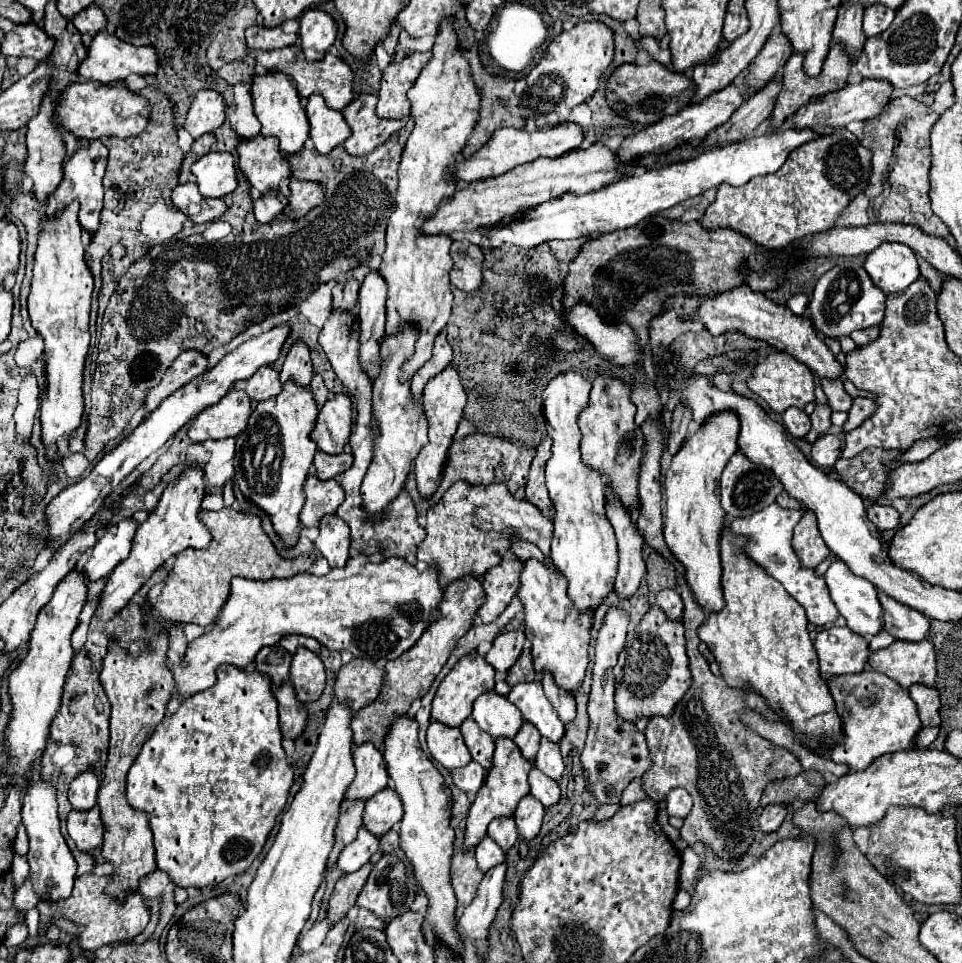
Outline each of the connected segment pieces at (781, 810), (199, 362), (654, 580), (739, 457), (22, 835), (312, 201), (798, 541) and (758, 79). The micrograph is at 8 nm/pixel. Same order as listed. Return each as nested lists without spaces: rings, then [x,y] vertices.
[[[786,804],[766,806],[764,812],[762,812],[760,818],[758,818],[760,830],[764,830],[764,832],[774,832],[774,830],[778,830],[778,828],[782,826],[786,814],[788,814],[788,806],[786,806]]]
[[[184,350],[174,360],[170,370],[166,370],[162,382],[158,386],[154,386],[154,390],[150,390],[150,394],[146,396],[146,410],[148,412],[154,410],[166,396],[170,396],[178,388],[182,388],[186,382],[198,378],[198,374],[202,374],[202,370],[206,370],[206,368],[208,368],[206,354],[202,354],[198,350]]]
[[[652,552],[646,558],[646,566],[648,566],[646,580],[648,580],[648,588],[650,588],[652,594],[676,588],[676,570],[666,558]]]
[[[740,450],[730,458],[730,462],[724,468],[722,480],[720,480],[720,492],[722,492],[722,508],[728,516],[750,516],[754,512],[760,512],[762,508],[776,502],[776,496],[784,490],[782,482],[776,478],[776,474],[756,462],[750,462]]]
[[[18,826],[18,834],[14,838],[14,852],[16,854],[26,854],[28,852],[28,834],[24,830],[24,826]]]
[[[292,178],[286,216],[302,218],[312,208],[320,206],[322,200],[324,200],[324,186],[320,182],[308,182],[308,180],[294,180]]]
[[[810,510],[804,512],[802,520],[794,528],[792,548],[804,568],[816,568],[820,562],[824,562],[830,556],[830,550],[818,532],[818,522],[814,512]]]
[[[776,32],[768,38],[766,46],[760,50],[760,54],[754,58],[754,62],[748,68],[748,82],[756,88],[762,88],[780,68],[786,64],[786,60],[792,56],[792,44],[786,34]]]

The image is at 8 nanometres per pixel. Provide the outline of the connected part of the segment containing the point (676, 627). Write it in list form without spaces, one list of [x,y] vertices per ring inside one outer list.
[[[650,608],[628,636],[618,664],[614,666],[614,676],[616,712],[620,718],[628,722],[636,722],[642,716],[648,720],[656,716],[670,718],[692,682],[682,622],[670,622],[660,608]]]

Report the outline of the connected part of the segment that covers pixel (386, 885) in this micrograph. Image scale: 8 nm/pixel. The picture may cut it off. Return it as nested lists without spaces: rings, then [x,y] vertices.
[[[386,854],[376,862],[366,886],[358,894],[356,904],[374,912],[380,920],[390,922],[410,910],[414,896],[416,890],[406,876],[404,862],[400,862],[394,854]]]

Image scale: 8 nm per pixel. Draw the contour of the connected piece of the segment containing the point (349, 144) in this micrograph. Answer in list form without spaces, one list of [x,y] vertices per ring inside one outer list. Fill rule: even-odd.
[[[360,94],[350,106],[342,110],[346,124],[350,126],[352,134],[344,142],[346,152],[352,156],[366,156],[376,146],[384,144],[392,132],[406,126],[408,118],[402,120],[384,120],[376,116],[376,94]]]

